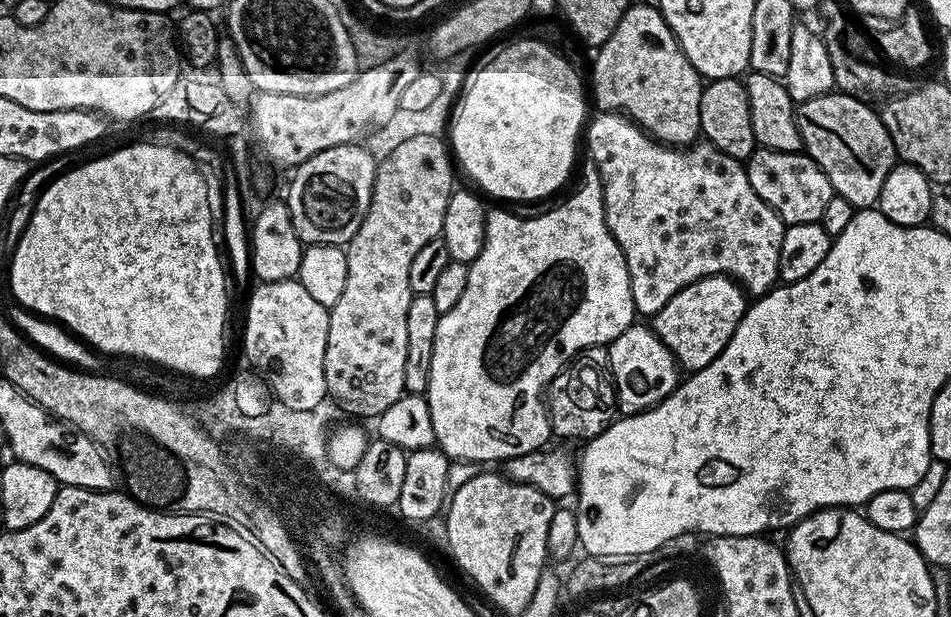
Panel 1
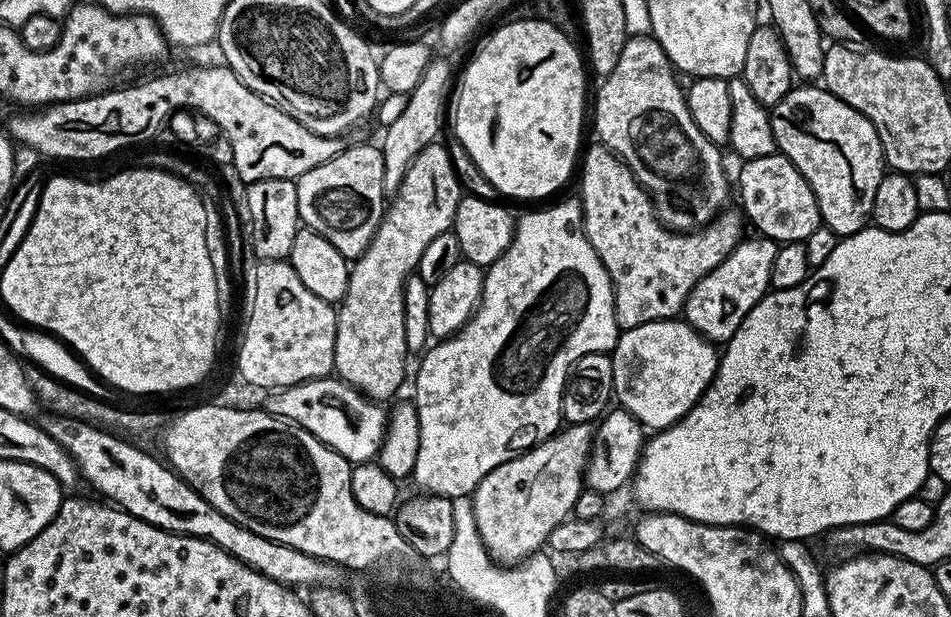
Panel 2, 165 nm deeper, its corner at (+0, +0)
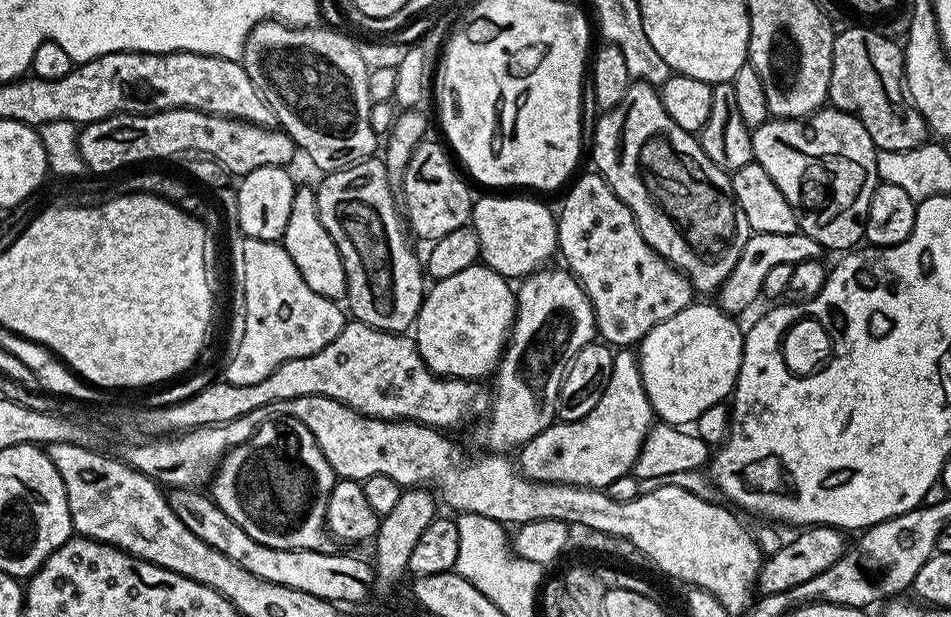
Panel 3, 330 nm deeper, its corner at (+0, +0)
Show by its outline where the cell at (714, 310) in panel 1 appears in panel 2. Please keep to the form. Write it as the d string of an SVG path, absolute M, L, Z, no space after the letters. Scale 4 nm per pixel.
M755 239L741 240L740 245L721 264L714 266L714 270L710 270L710 274L706 274L706 278L694 286L684 304L683 319L707 340L727 342L740 329L746 314L750 314L764 293L769 291L772 282L770 270L774 266L778 245L774 240Z

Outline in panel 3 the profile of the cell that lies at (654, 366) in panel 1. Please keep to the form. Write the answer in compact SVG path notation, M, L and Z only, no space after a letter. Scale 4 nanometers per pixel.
M693 302L686 310L678 310L674 318L666 318L666 322L658 322L650 334L646 334L638 345L638 359L642 386L646 386L646 398L650 398L653 413L663 423L677 426L692 426L702 414L702 410L710 410L710 406L723 404L731 397L736 388L738 370L742 366L744 353L745 329L736 325L735 315L723 312L719 303L699 304Z

